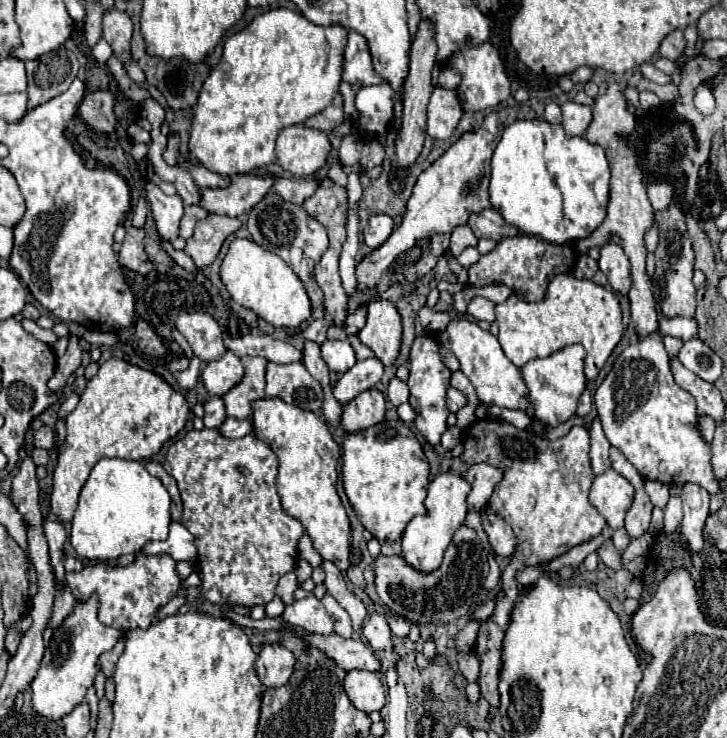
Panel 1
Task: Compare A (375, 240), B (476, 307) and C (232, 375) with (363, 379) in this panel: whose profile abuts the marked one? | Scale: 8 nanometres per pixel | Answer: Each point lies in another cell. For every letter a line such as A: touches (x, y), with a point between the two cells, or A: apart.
A: apart
B: apart
C: apart

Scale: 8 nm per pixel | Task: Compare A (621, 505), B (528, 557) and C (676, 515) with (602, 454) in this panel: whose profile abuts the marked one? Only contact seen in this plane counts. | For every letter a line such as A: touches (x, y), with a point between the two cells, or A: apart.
A: touches (604, 471)
B: touches (589, 451)
C: apart

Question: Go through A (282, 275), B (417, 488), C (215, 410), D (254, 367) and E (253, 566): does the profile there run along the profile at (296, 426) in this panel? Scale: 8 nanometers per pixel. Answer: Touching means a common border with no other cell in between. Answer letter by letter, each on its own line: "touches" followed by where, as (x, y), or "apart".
A: apart
B: touches (340, 459)
C: apart
D: touches (252, 407)
E: touches (276, 479)

